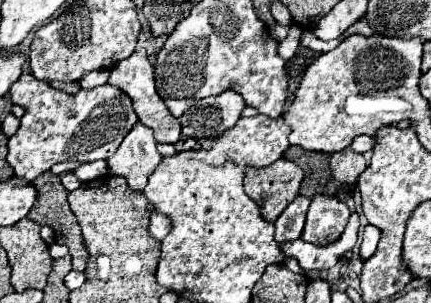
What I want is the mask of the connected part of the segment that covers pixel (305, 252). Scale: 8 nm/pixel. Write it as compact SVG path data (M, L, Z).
M353 212L345 226L345 232L335 242L327 246L313 246L303 240L295 240L281 246L281 250L283 254L295 258L303 270L327 270L327 268L333 268L347 250L353 249L358 229L359 214Z

